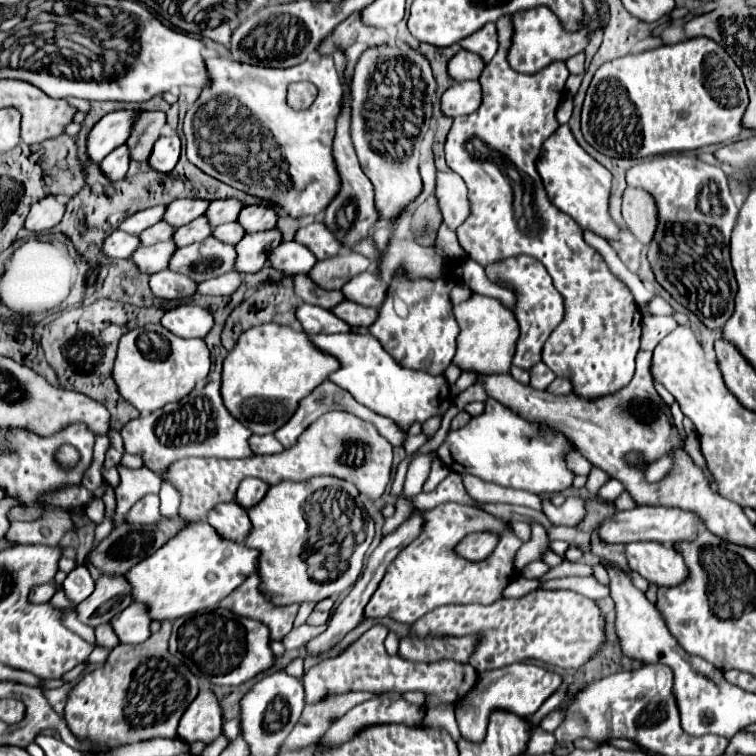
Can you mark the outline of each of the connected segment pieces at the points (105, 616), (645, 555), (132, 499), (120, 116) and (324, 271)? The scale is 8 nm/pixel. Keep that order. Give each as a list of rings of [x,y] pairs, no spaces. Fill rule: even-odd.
[[[103,575],[95,583],[95,591],[77,605],[77,617],[89,627],[109,623],[117,613],[131,605],[131,585],[125,577]]]
[[[627,543],[625,545],[629,567],[645,577],[655,587],[681,585],[689,575],[689,567],[681,559],[675,547],[665,547],[661,543]]]
[[[117,465],[117,471],[121,475],[121,483],[115,489],[117,497],[117,515],[115,525],[121,525],[125,521],[125,513],[145,495],[159,493],[161,489],[161,477],[153,473],[151,469],[129,469],[125,465]]]
[[[113,111],[95,123],[87,135],[87,155],[93,163],[101,163],[107,153],[127,141],[133,117],[133,111]]]
[[[343,253],[327,261],[317,261],[309,271],[309,277],[321,288],[327,290],[341,290],[357,273],[363,273],[369,267],[369,259],[363,255]]]

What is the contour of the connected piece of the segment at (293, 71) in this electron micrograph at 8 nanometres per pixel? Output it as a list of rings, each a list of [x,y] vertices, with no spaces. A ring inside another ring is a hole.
[[[321,57],[319,61],[307,61],[289,69],[255,67],[237,63],[233,59],[207,59],[205,63],[211,77],[211,87],[203,89],[201,97],[189,107],[183,121],[187,159],[207,175],[243,193],[281,205],[293,219],[323,213],[329,201],[333,201],[337,195],[337,189],[341,189],[341,177],[337,177],[337,167],[333,161],[333,133],[337,113],[341,113],[343,89],[333,65],[333,57]],[[295,81],[311,81],[319,89],[315,103],[305,111],[295,111],[285,105],[287,85]]]

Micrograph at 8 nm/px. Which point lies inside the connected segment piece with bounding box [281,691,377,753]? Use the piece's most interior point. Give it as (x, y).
(316, 719)

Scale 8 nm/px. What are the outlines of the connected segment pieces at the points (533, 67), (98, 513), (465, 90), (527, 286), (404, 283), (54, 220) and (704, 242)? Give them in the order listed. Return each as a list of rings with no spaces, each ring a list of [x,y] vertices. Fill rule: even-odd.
[[[547,7],[519,11],[517,15],[511,17],[511,23],[513,23],[513,41],[507,53],[507,61],[517,73],[527,73],[527,75],[539,73],[543,67],[551,65],[553,61],[567,61],[569,57],[581,53],[589,43],[585,37],[585,27],[577,33],[563,31],[561,23]]]
[[[93,499],[89,505],[87,505],[87,517],[93,521],[93,523],[101,523],[103,517],[105,517],[105,505],[101,499]]]
[[[463,81],[449,87],[441,97],[441,111],[447,117],[461,117],[477,111],[481,105],[479,81]]]
[[[519,255],[519,257],[509,257],[505,261],[497,261],[493,265],[485,267],[485,273],[491,283],[495,285],[511,285],[515,293],[515,319],[521,327],[521,335],[517,341],[517,353],[513,357],[513,365],[529,371],[533,365],[541,361],[541,349],[551,335],[551,331],[557,327],[557,323],[563,317],[563,299],[555,291],[551,277],[547,269],[533,257]]]
[[[403,269],[395,273],[389,283],[389,293],[385,305],[379,309],[377,321],[369,327],[369,333],[375,335],[385,351],[395,357],[403,367],[427,371],[431,375],[439,375],[447,369],[455,355],[455,339],[459,335],[457,321],[453,315],[451,289],[455,281],[427,279],[427,277],[407,277]]]
[[[45,197],[31,205],[31,211],[25,219],[25,229],[33,233],[43,233],[55,227],[65,211],[65,201],[57,197]]]
[[[668,153],[644,158],[642,161],[643,163],[627,171],[627,185],[649,191],[657,203],[657,213],[659,213],[657,233],[653,235],[653,241],[649,243],[647,251],[647,259],[651,263],[655,279],[665,291],[669,291],[669,295],[677,303],[681,303],[685,309],[695,313],[707,329],[721,329],[733,315],[735,293],[737,293],[737,281],[729,255],[729,235],[735,225],[737,207],[729,193],[727,177],[721,171],[721,167],[707,165],[691,153]]]

